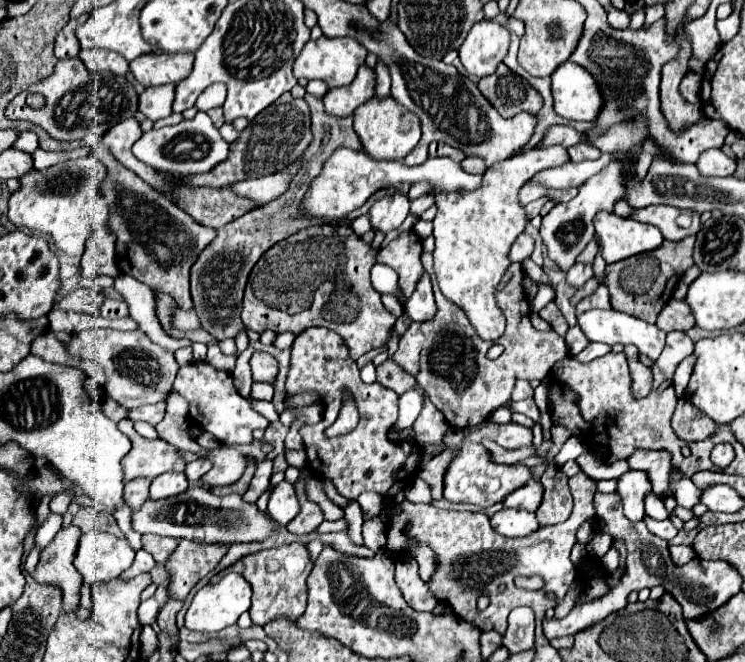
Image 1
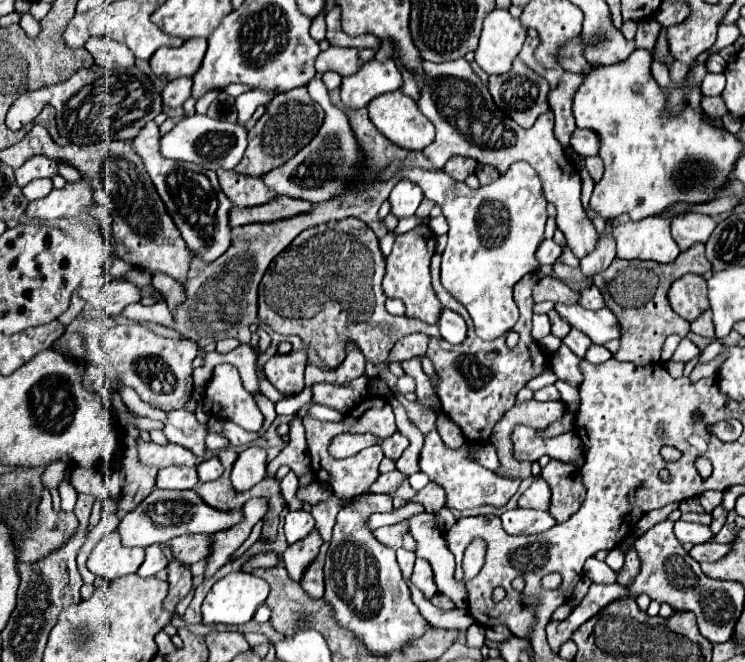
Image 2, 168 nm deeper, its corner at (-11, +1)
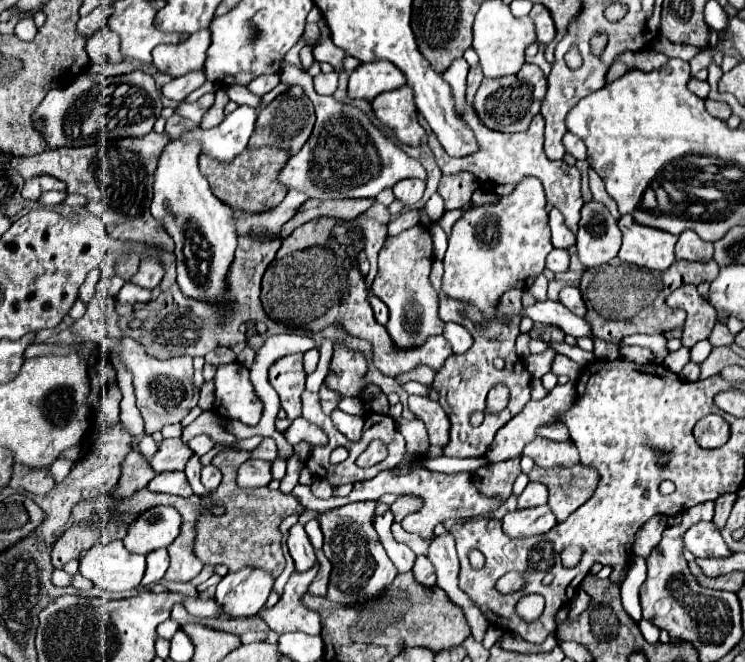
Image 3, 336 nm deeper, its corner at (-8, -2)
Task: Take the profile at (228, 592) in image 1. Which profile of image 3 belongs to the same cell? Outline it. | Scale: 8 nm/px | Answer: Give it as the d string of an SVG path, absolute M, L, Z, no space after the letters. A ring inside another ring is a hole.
M243 569L227 573L215 591L215 603L229 619L253 617L265 605L273 587L273 577L263 569Z

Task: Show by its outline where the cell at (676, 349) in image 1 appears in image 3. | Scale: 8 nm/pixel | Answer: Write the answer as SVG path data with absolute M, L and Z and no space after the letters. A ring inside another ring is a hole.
M681 347L679 351L669 353L667 359L663 361L663 365L673 373L679 373L687 363L689 363L689 349L687 347Z

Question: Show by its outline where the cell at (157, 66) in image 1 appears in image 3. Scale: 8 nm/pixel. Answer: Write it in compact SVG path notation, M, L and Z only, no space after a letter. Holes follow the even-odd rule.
M207 29L189 35L187 41L177 45L157 45L157 49L153 51L153 65L159 73L181 77L203 67L209 45L211 33Z

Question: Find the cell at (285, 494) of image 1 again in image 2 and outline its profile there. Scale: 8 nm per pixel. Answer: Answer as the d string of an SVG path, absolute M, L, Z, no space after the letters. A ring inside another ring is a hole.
M298 510L298 512L290 512L286 514L284 520L284 534L286 534L286 542L296 544L300 540L304 540L308 534L312 534L314 530L314 518L310 512Z

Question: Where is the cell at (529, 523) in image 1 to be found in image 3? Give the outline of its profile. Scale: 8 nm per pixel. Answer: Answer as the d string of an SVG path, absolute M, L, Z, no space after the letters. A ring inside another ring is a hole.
M547 505L535 509L517 509L503 517L503 531L509 537L531 537L547 533L557 521Z

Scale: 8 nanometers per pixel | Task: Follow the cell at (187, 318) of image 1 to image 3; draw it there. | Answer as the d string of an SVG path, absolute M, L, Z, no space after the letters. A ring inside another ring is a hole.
M143 259L139 265L139 271L133 275L131 283L145 287L145 289L153 289L155 285L159 285L163 277L163 267L157 259Z

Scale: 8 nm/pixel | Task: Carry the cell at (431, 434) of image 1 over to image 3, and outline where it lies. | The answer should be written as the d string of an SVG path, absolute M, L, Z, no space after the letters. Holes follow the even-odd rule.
M313 219L301 227L297 227L289 237L283 239L277 257L267 267L261 283L261 303L269 319L283 323L291 329L307 329L321 331L333 323L339 323L347 329L349 335L365 339L373 345L373 363L375 367L389 377L403 375L425 363L433 369L439 369L443 361L453 353L443 335L429 337L421 347L399 349L393 345L391 335L385 325L379 325L373 309L367 301L367 283L365 275L359 269L359 253L361 253L361 235L359 231L351 231L355 235L353 247L337 247L337 239L333 239L333 227L347 225L341 219Z

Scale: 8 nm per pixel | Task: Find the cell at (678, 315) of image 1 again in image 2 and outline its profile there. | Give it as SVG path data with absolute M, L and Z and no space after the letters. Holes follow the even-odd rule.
M704 312L704 316L700 316L698 320L694 320L692 324L692 332L700 334L704 338L712 338L714 336L714 324L712 324L712 312Z

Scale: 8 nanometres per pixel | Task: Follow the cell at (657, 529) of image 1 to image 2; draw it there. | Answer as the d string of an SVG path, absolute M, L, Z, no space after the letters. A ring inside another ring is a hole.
M682 520L674 524L674 534L682 544L704 544L714 536L710 526L702 526L696 522L682 522Z

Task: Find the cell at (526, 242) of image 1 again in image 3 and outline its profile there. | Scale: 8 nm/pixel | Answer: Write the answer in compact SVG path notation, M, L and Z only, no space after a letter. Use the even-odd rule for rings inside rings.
M553 249L547 255L547 269L551 269L553 273L567 271L567 267L569 267L569 253L565 249Z

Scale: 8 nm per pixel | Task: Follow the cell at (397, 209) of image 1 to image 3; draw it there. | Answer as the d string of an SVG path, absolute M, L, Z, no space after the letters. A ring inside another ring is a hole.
M403 179L393 187L395 199L401 201L405 207L417 205L423 197L423 191L425 191L425 183L421 179Z

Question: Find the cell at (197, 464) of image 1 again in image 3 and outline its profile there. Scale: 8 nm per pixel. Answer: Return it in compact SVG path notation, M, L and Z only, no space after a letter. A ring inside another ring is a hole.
M213 465L203 467L203 471L201 471L201 483L209 491L215 489L215 487L219 487L219 483L221 483L221 471L217 467L213 467Z

